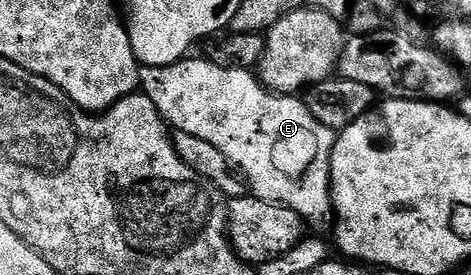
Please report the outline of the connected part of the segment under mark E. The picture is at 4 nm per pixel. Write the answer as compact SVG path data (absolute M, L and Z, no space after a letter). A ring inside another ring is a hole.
M187 57L167 67L142 67L138 81L141 94L146 95L152 105L156 105L156 109L174 131L192 133L192 137L201 137L215 149L220 149L230 166L244 176L249 190L256 198L292 209L311 228L331 222L330 158L336 133L320 125L320 121L308 113L301 98L275 95L259 83L254 71L242 71L239 67L224 69L205 57Z

